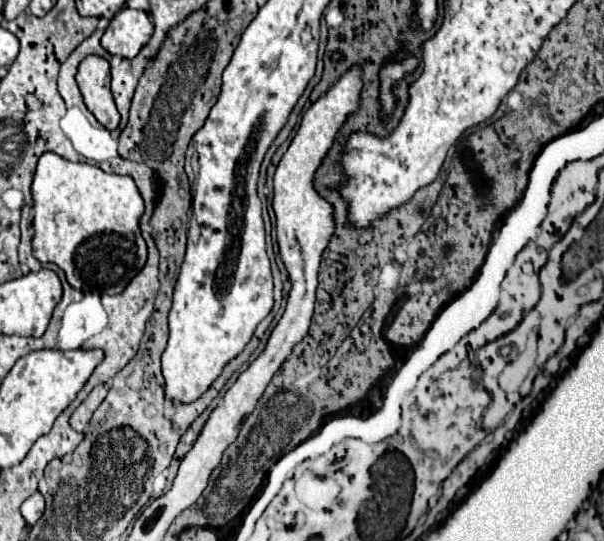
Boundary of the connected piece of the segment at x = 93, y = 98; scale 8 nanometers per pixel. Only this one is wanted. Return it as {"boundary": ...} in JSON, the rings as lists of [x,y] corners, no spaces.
{"boundary":[[[99,55],[85,57],[77,67],[75,79],[85,99],[85,105],[95,115],[95,119],[109,131],[117,129],[119,111],[115,107],[115,101],[109,89],[111,85],[109,61]]]}

